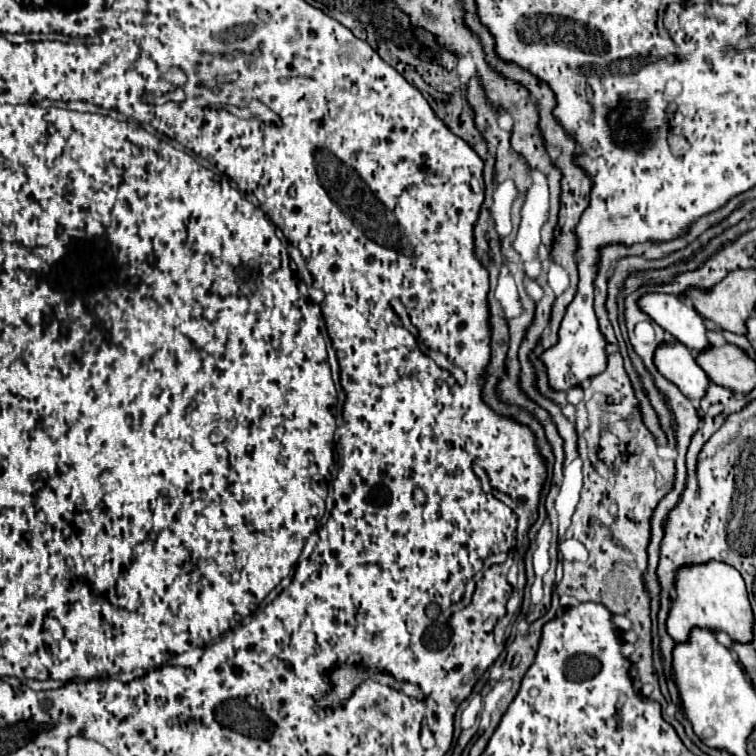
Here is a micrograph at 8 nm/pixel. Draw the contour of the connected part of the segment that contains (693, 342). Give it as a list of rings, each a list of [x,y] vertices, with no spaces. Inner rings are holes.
[[[651,293],[639,301],[641,309],[659,323],[669,335],[695,353],[703,353],[711,347],[707,339],[705,319],[683,303],[683,299],[665,293]]]

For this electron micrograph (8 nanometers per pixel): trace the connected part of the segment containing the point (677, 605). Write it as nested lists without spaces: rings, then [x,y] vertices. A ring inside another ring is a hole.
[[[711,561],[695,567],[681,567],[677,573],[677,599],[671,605],[667,631],[677,643],[689,641],[689,631],[693,627],[727,633],[735,643],[753,641],[753,609],[737,569],[727,563]]]

